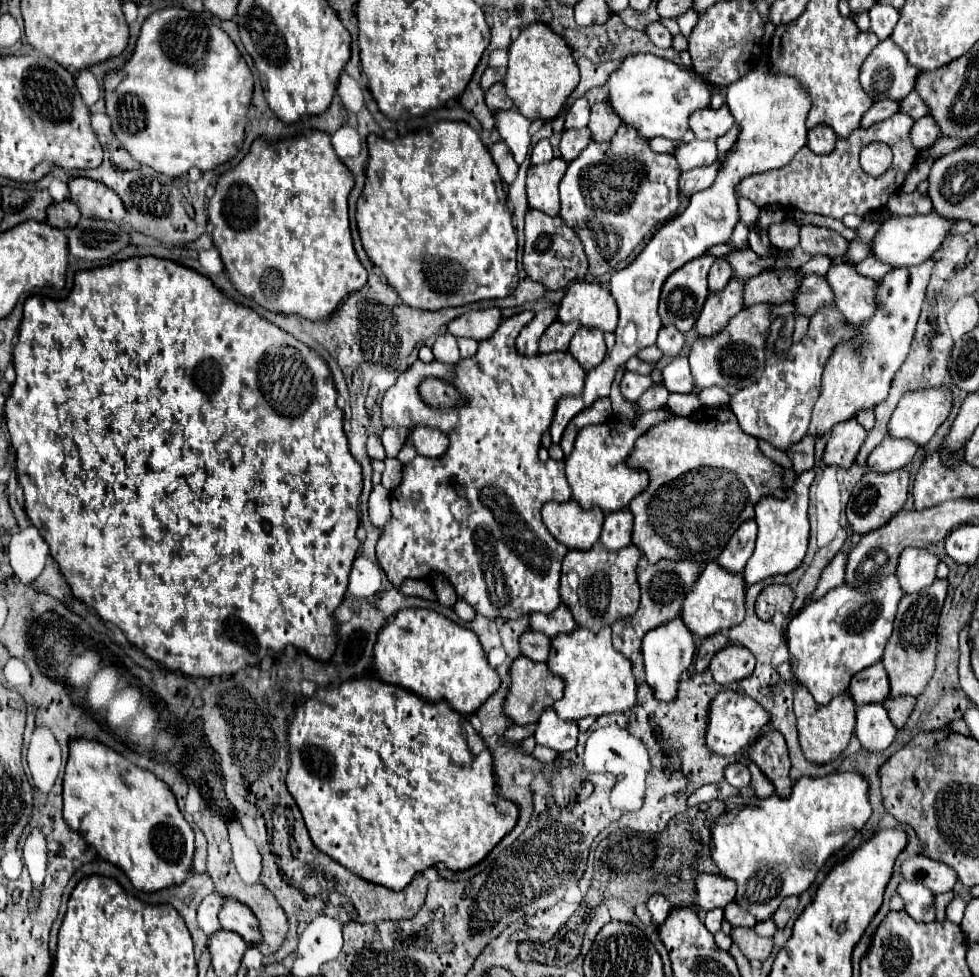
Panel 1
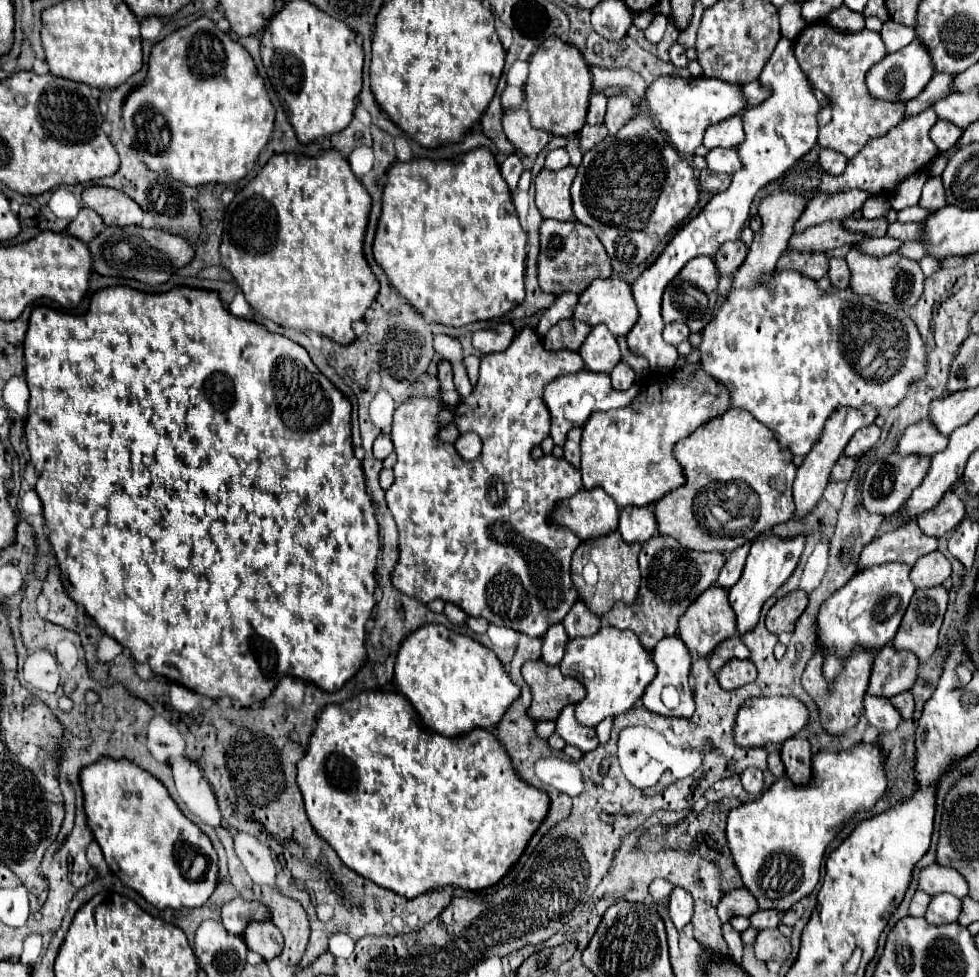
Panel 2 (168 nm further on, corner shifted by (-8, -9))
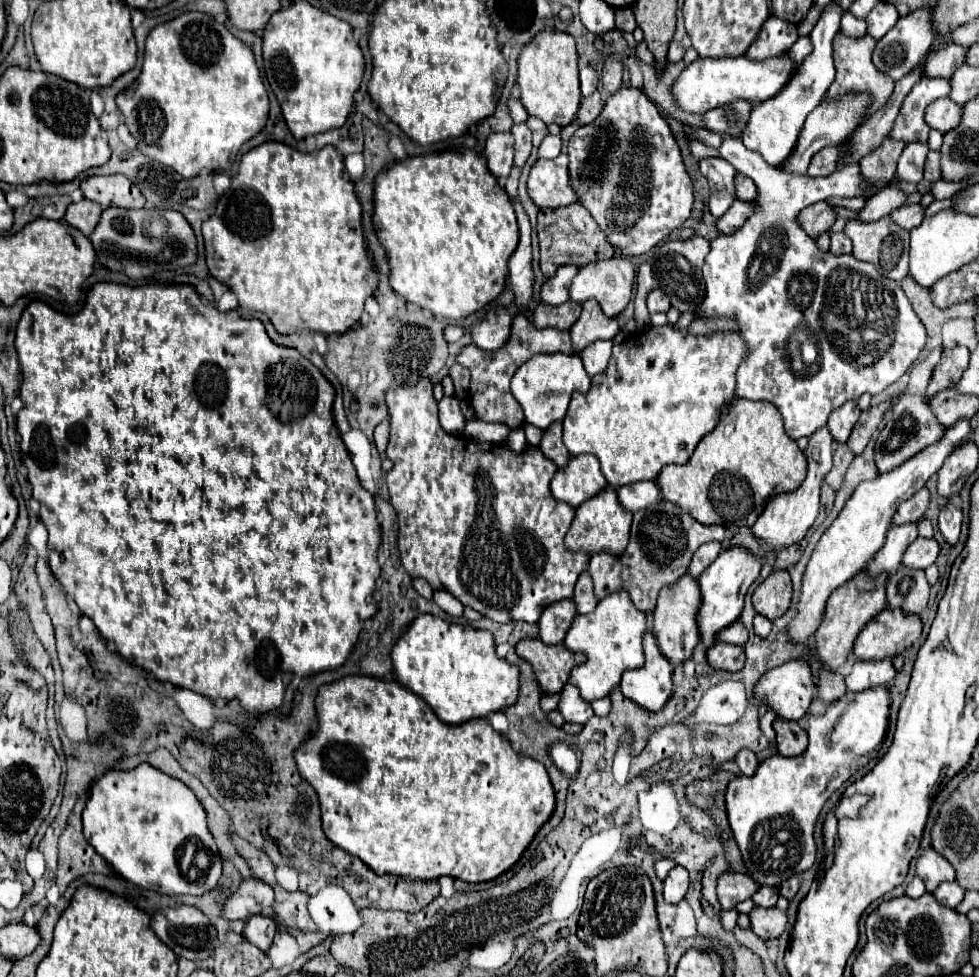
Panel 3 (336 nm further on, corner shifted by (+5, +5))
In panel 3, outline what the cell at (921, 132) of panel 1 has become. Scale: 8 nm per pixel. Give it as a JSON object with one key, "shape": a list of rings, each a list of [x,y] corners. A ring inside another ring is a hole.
{"shape":[[[938,99],[934,103],[928,105],[926,109],[926,123],[940,131],[940,133],[948,133],[950,129],[954,129],[962,119],[962,105],[946,99]]]}

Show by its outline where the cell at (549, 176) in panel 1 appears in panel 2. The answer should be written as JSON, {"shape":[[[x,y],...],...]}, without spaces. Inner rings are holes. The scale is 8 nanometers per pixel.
{"shape":[[[567,165],[559,171],[543,169],[535,179],[535,203],[543,219],[575,221],[571,209],[569,187],[575,179],[577,169]]]}

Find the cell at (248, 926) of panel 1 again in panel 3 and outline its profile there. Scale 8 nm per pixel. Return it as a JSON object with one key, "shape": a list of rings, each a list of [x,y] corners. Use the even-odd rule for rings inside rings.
{"shape":[[[254,915],[248,919],[246,927],[244,927],[244,937],[256,945],[258,949],[262,951],[268,951],[272,941],[274,941],[274,935],[278,931],[278,923],[276,919],[272,917],[262,917],[262,915]]]}

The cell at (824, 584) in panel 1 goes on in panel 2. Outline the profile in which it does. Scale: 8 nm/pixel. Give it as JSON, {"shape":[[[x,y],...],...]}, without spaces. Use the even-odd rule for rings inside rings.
{"shape":[[[911,521],[905,527],[887,533],[879,539],[873,539],[869,545],[865,545],[859,555],[857,571],[869,569],[873,565],[887,565],[891,561],[913,565],[921,555],[931,553],[935,549],[937,539],[925,535],[919,525]]]}

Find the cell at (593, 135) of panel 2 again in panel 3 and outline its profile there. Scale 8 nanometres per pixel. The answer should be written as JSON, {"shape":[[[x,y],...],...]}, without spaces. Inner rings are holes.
{"shape":[[[594,91],[590,97],[582,99],[580,111],[578,111],[578,121],[580,125],[586,125],[590,121],[594,121],[598,117],[598,113],[602,111],[602,99],[600,99],[600,91]]]}

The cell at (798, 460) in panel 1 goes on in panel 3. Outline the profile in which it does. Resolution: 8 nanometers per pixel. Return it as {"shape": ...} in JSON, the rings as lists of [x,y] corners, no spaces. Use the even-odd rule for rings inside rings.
{"shape":[[[886,399],[886,401],[878,403],[878,405],[872,405],[868,411],[862,411],[862,413],[860,413],[860,419],[858,419],[858,423],[854,425],[852,435],[850,435],[850,439],[848,439],[848,447],[850,447],[856,455],[860,455],[860,453],[866,449],[868,441],[870,441],[872,435],[876,433],[880,421],[884,419],[884,415],[888,413],[890,407],[892,407],[892,399]]]}

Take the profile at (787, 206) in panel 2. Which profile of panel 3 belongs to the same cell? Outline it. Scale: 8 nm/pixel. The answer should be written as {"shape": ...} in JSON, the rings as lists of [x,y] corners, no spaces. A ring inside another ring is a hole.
{"shape":[[[846,97],[846,101],[838,101],[838,105],[834,105],[834,101],[822,101],[822,105],[818,105],[818,109],[814,109],[810,117],[806,119],[806,125],[798,139],[798,147],[788,159],[788,163],[784,165],[784,169],[792,173],[806,173],[810,159],[820,149],[830,147],[830,145],[840,145],[854,133],[854,129],[860,125],[858,117],[866,113],[866,105],[870,105],[870,97]]]}

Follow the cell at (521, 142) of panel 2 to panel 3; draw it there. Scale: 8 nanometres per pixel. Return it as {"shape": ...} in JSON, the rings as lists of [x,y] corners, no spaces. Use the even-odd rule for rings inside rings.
{"shape":[[[526,123],[514,125],[510,129],[510,133],[514,135],[516,143],[514,143],[514,165],[518,169],[522,169],[530,157],[530,149],[532,149],[532,131],[528,129]]]}

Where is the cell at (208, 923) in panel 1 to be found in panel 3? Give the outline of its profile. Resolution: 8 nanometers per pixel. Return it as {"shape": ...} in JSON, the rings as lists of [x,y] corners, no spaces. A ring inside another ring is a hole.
{"shape":[[[244,879],[240,889],[228,897],[224,905],[224,917],[244,919],[250,915],[270,915],[274,903],[274,891],[260,879]]]}

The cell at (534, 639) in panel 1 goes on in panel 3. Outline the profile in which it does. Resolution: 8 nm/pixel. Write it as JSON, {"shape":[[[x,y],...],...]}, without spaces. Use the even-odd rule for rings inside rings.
{"shape":[[[566,599],[566,601],[558,601],[554,605],[550,605],[548,609],[544,609],[538,627],[540,627],[540,639],[544,643],[562,643],[572,621],[576,617],[576,605],[574,601]]]}

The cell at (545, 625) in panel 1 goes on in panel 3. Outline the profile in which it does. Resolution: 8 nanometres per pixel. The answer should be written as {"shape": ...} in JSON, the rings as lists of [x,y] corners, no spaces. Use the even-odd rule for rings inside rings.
{"shape":[[[590,573],[580,575],[576,589],[574,589],[574,601],[576,601],[576,607],[578,607],[578,615],[586,615],[586,613],[596,609],[598,599],[594,597],[594,585],[592,585]]]}

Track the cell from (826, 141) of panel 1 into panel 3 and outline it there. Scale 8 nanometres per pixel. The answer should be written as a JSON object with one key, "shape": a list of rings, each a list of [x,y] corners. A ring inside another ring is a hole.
{"shape":[[[826,147],[820,153],[816,153],[808,165],[808,175],[810,177],[826,177],[836,171],[838,165],[838,147]]]}

